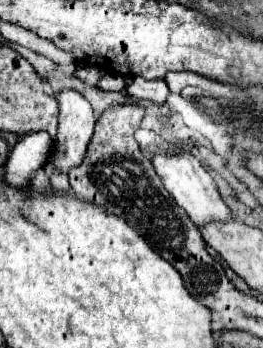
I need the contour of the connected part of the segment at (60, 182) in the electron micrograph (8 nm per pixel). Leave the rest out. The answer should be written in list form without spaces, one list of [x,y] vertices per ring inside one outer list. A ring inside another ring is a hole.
[[[52,175],[50,177],[50,183],[52,183],[52,189],[54,191],[62,191],[62,193],[68,193],[68,195],[72,195],[74,191],[72,191],[72,187],[70,187],[70,183],[68,183],[68,175]]]

